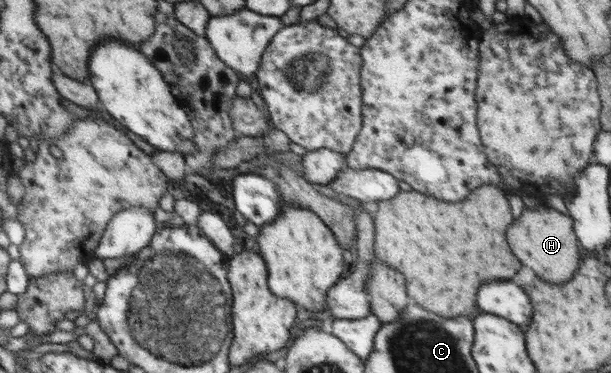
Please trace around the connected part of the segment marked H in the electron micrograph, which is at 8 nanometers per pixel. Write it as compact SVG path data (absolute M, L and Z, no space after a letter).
M547 207L521 211L521 215L517 217L517 223L509 227L509 247L517 247L513 249L513 255L517 255L517 259L521 259L521 263L527 265L537 277L549 283L563 283L571 279L579 263L577 239L571 231L571 219Z

